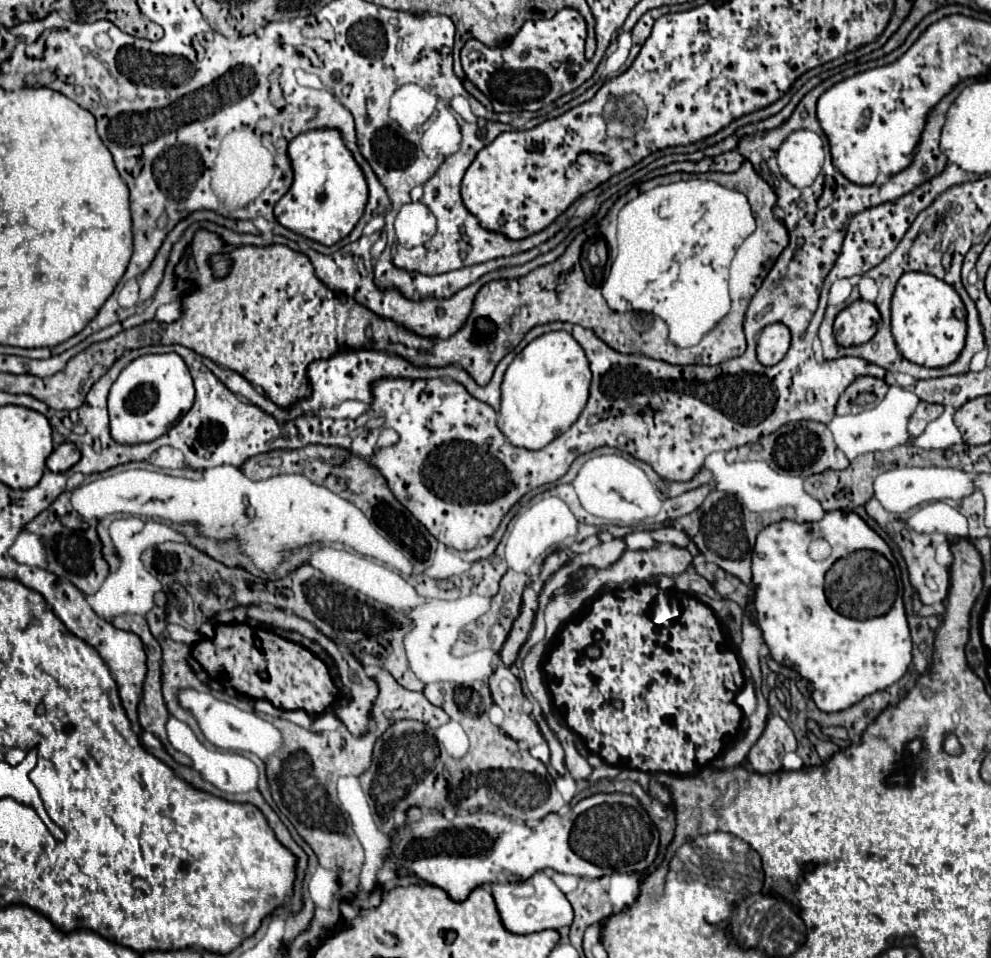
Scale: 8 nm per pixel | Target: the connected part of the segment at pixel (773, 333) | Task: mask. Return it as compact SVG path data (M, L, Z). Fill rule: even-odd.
M769 324L757 340L757 358L763 366L777 364L789 350L791 332L785 324Z

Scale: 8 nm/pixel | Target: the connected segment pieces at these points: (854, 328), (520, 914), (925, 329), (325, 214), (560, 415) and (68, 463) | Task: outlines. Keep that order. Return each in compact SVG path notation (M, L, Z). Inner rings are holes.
M855 300L847 308L843 308L833 326L833 334L839 346L857 346L869 342L879 324L881 316L875 304L865 300Z
M543 872L533 874L527 880L511 882L511 884L491 884L491 892L495 902L499 904L499 914L503 924L509 928L531 928L531 930L511 930L513 934L533 934L541 932L549 922L551 928L571 926L573 922L573 908L565 894L555 886L553 880L549 880Z
M907 272L899 278L891 300L891 332L899 352L909 362L941 368L957 360L965 346L965 306L947 282L933 274Z
M309 130L289 142L289 158L293 166L293 186L275 204L277 222L309 240L333 246L345 238L361 218L367 200L367 184L353 154L345 148L337 130Z
M547 332L523 348L509 364L501 384L497 426L519 448L541 450L565 432L583 412L589 398L589 362L569 332Z
M65 442L61 446L57 446L53 450L53 454L47 458L47 468L51 472L67 472L69 468L73 468L81 458L81 452L77 450L75 444Z

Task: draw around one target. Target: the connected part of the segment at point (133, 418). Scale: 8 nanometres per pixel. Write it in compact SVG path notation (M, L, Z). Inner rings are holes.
M149 354L133 360L113 382L109 392L111 438L119 444L143 444L163 436L193 406L193 380L181 356Z

